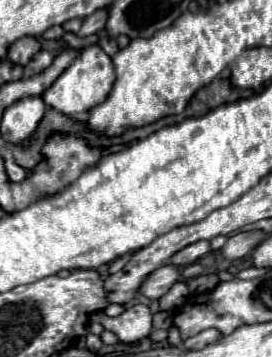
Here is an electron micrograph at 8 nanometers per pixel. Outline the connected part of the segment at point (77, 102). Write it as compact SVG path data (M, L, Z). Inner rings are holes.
M90 45L88 49L78 53L74 63L52 83L52 87L42 95L42 99L48 107L56 109L62 115L68 115L68 117L80 115L100 105L108 97L112 83L114 83L114 67L110 57L98 45Z

